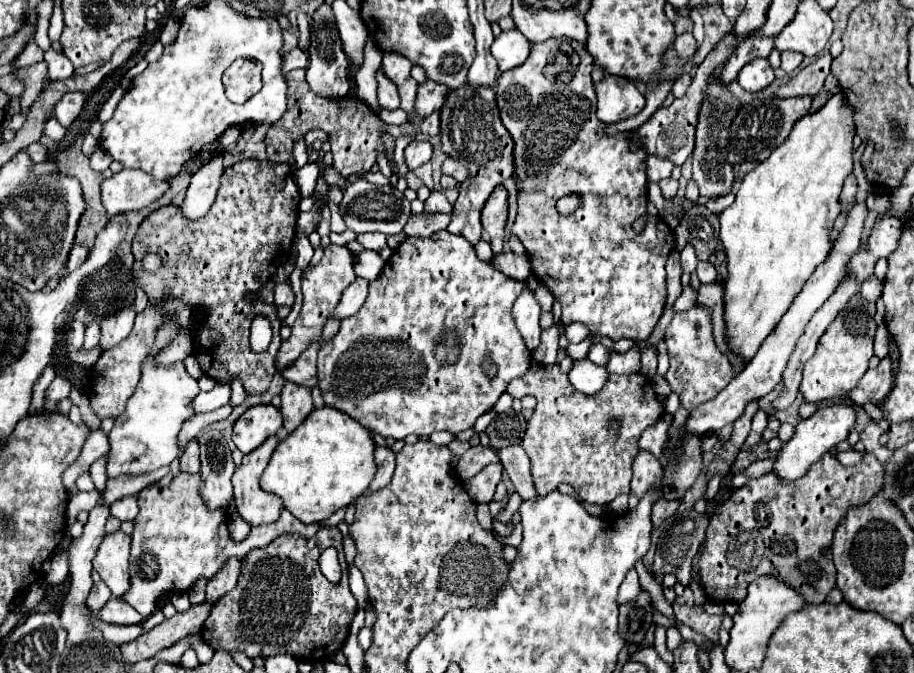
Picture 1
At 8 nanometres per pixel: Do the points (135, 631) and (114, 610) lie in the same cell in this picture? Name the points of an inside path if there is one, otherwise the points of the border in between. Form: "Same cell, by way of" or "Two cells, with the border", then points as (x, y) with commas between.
Two cells, with the border (96, 612), (98, 618), (100, 618), (102, 622), (108, 624), (124, 626), (140, 625)

